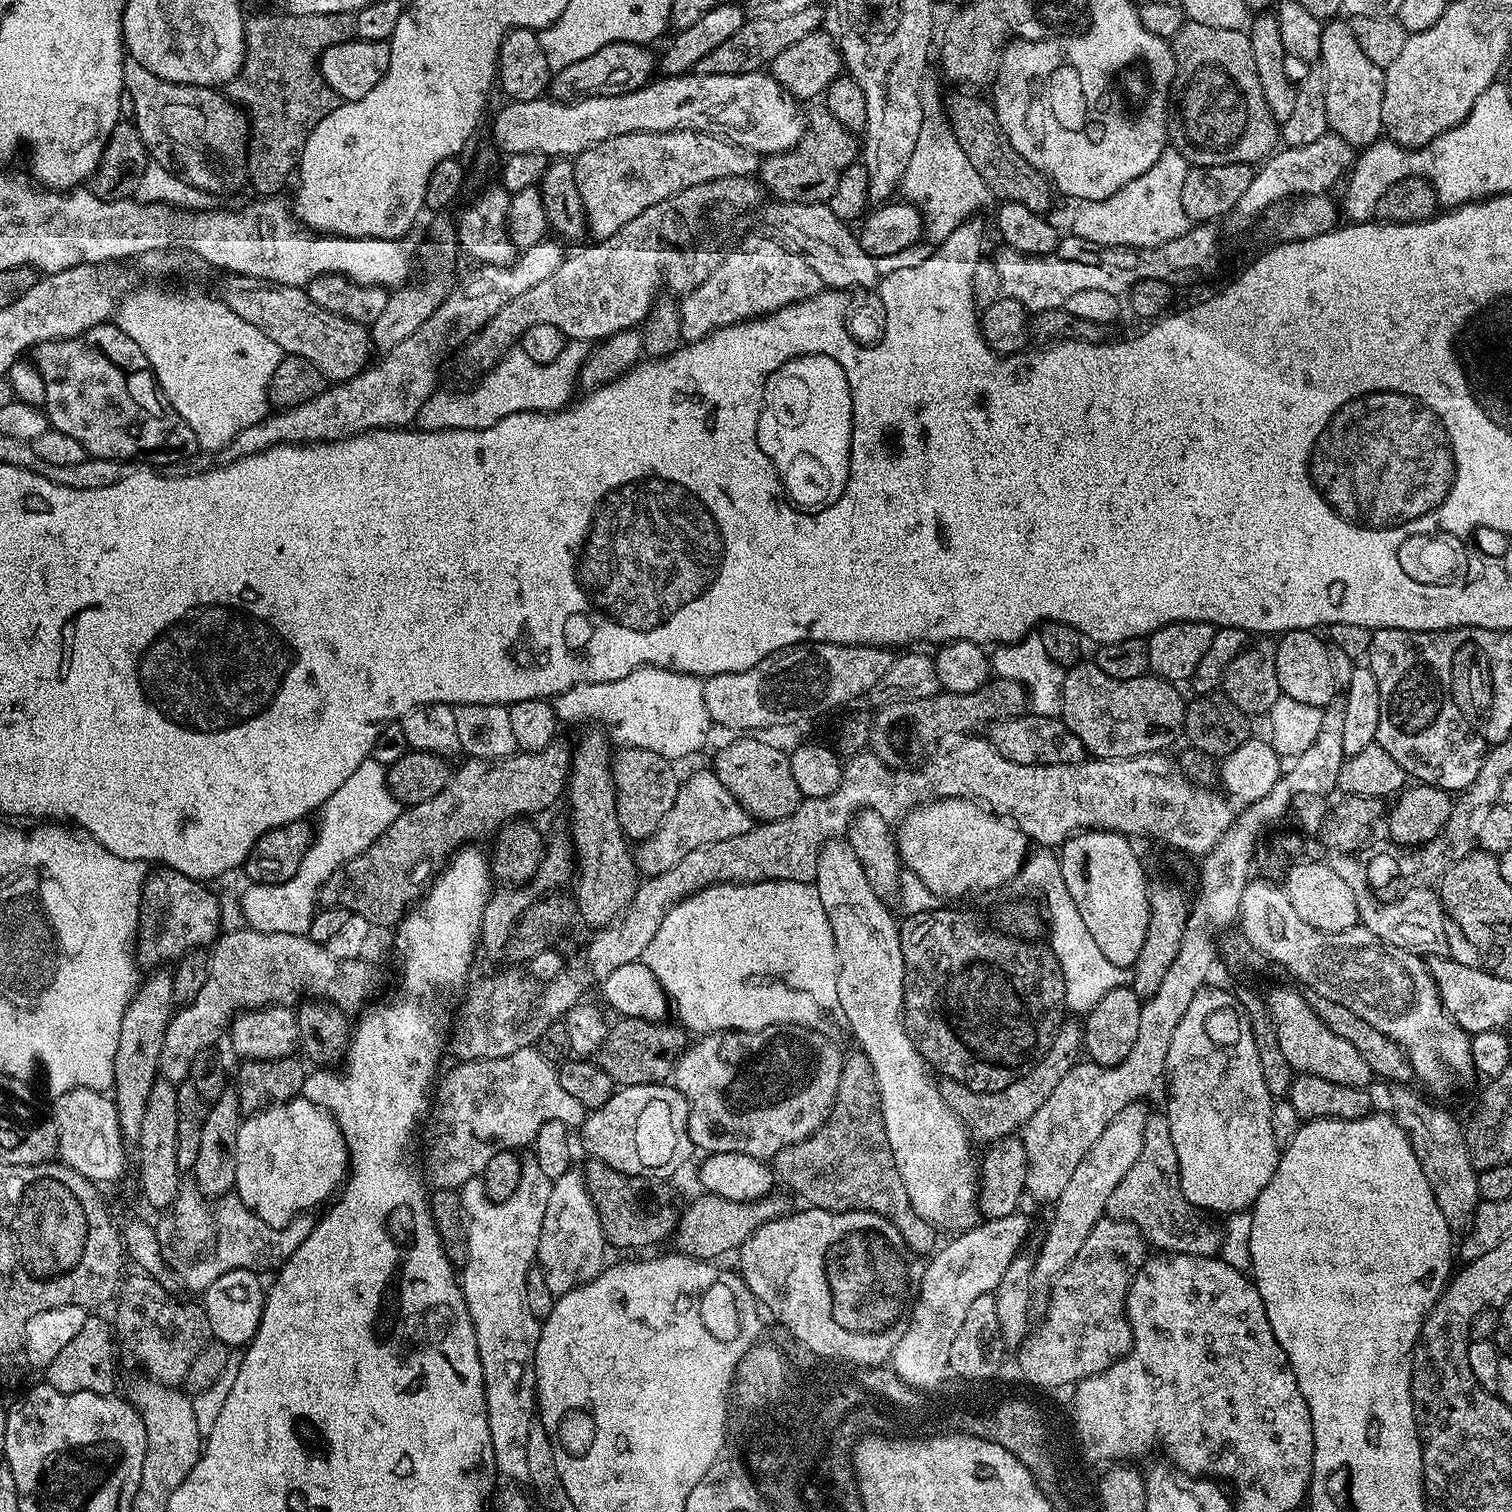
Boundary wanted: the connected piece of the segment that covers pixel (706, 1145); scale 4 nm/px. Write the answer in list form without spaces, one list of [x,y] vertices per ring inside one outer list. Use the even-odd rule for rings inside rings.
[[[775,1024],[766,1026],[762,1030],[753,1032],[709,1032],[701,1035],[697,1042],[689,1043],[684,1053],[680,1055],[680,1060],[676,1063],[674,1073],[674,1086],[686,1098],[688,1103],[688,1129],[692,1139],[693,1149],[701,1153],[711,1154],[713,1152],[737,1152],[746,1154],[750,1158],[758,1158],[765,1162],[775,1161],[776,1155],[786,1146],[794,1146],[806,1138],[810,1138],[828,1120],[828,1115],[832,1112],[832,1107],[838,1094],[838,1086],[842,1082],[842,1070],[846,1059],[841,1045],[836,1044],[830,1038],[826,1038],[817,1032],[811,1032],[808,1028],[803,1028],[797,1024]]]

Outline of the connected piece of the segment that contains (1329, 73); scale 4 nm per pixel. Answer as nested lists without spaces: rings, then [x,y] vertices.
[[[1337,18],[1324,24],[1319,63],[1326,77],[1326,118],[1331,135],[1341,136],[1354,150],[1364,149],[1381,139],[1385,69],[1374,66],[1374,62],[1366,58],[1347,19]]]

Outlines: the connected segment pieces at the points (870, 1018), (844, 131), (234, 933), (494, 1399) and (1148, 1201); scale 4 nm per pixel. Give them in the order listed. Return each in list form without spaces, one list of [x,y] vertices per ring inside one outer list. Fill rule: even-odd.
[[[843,839],[828,841],[820,851],[814,883],[822,898],[822,910],[826,910],[826,918],[830,918],[830,926],[834,930],[840,971],[838,1002],[842,1002],[846,1022],[850,1022],[852,1027],[851,1039],[860,1043],[859,1051],[874,1070],[876,1093],[880,1096],[880,1113],[886,1126],[892,1160],[906,1186],[912,1209],[941,1233],[956,1234],[963,1229],[973,1228],[982,1220],[978,1199],[978,1164],[975,1159],[972,1161],[974,1144],[969,1129],[964,1127],[962,1121],[952,1113],[949,1104],[940,1097],[937,1081],[932,1081],[930,1066],[904,1028],[904,959],[897,917],[892,917],[888,913],[889,905],[874,894],[858,862],[858,854],[854,854],[854,850]]]
[[[816,102],[806,112],[806,131],[800,140],[788,152],[774,152],[765,155],[760,162],[758,180],[765,189],[773,192],[777,201],[806,202],[823,204],[834,194],[842,170],[857,163],[862,148],[857,133],[851,132],[830,114],[824,103]]]
[[[247,926],[228,930],[211,945],[208,961],[210,974],[206,974],[206,983],[202,985],[202,991],[199,992],[198,998],[194,998],[194,1002],[183,1005],[173,1015],[162,1042],[160,1076],[177,1086],[187,1081],[192,1059],[209,1051],[213,1047],[212,1043],[227,1033],[232,1017],[238,1012],[249,1008],[266,1008],[274,1004],[292,1006],[301,998],[308,997],[336,1004],[341,1011],[353,1014],[356,1011],[359,1013],[376,992],[376,972],[367,964],[367,959],[335,960],[330,958],[324,945],[315,944],[307,935],[255,932]]]
[[[536,1163],[532,1168],[532,1200],[516,1200],[510,1196],[505,1203],[494,1203],[485,1192],[483,1177],[468,1179],[459,1189],[467,1230],[467,1262],[461,1267],[460,1281],[471,1324],[478,1342],[479,1361],[482,1362],[484,1396],[487,1399],[487,1421],[490,1424],[491,1445],[497,1473],[503,1479],[522,1480],[527,1483],[527,1439],[530,1426],[536,1422],[536,1354],[541,1321],[534,1318],[526,1303],[526,1278],[534,1267],[542,1221],[550,1198],[552,1180]]]
[[[1149,1115],[1144,1127],[1142,1150],[1138,1154],[1134,1166],[1130,1166],[1130,1170],[1126,1170],[1126,1176],[1122,1178],[1122,1182],[1118,1182],[1118,1186],[1114,1186],[1114,1194],[1110,1194],[1108,1199],[1107,1215],[1117,1220],[1129,1220],[1140,1231],[1145,1241],[1151,1247],[1152,1244],[1156,1247],[1153,1249],[1163,1250],[1164,1252],[1181,1252],[1191,1256],[1216,1256],[1220,1251],[1222,1239],[1221,1233],[1217,1229],[1215,1232],[1212,1228],[1172,1228],[1172,1212],[1180,1212],[1183,1208],[1186,1208],[1186,1201],[1180,1194],[1176,1155],[1174,1154],[1174,1146],[1170,1138],[1170,1126],[1168,1125],[1167,1115]]]

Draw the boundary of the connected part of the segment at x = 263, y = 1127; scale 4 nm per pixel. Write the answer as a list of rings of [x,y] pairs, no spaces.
[[[297,1098],[285,1104],[271,1104],[269,1108],[251,1113],[241,1123],[234,1192],[262,1222],[272,1228],[285,1228],[295,1216],[311,1213],[311,1208],[323,1205],[343,1185],[349,1168],[348,1147],[336,1119],[322,1106]]]

